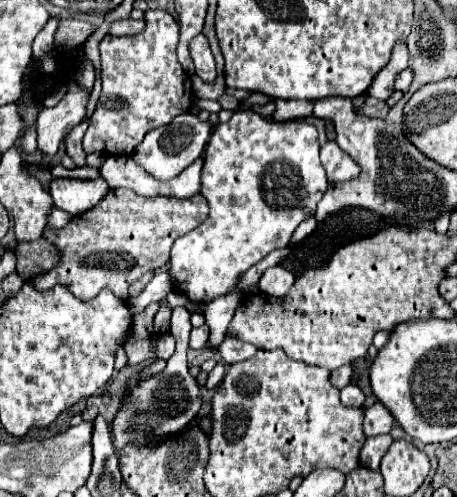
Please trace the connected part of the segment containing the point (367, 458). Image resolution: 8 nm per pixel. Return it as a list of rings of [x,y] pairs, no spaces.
[[[380,434],[380,436],[368,438],[364,448],[362,448],[362,454],[360,454],[360,464],[364,468],[378,470],[380,468],[380,460],[388,452],[390,444],[392,444],[392,436],[390,434]]]

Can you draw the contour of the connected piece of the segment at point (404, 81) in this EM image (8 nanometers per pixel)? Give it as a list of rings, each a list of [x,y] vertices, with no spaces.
[[[410,68],[402,70],[402,72],[396,76],[396,90],[402,90],[402,92],[406,92],[406,90],[410,88],[412,80],[414,80],[414,72],[412,72]]]

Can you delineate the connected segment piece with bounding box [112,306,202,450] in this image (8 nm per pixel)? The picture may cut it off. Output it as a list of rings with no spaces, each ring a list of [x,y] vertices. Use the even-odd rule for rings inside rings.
[[[184,306],[174,308],[172,322],[170,322],[170,332],[176,338],[176,352],[168,360],[162,374],[142,382],[140,386],[136,386],[132,390],[132,394],[128,398],[124,398],[122,408],[118,410],[118,414],[112,422],[112,436],[114,436],[114,444],[116,444],[118,450],[126,444],[144,446],[150,440],[156,440],[156,438],[162,440],[162,438],[166,438],[174,432],[184,430],[196,418],[196,414],[200,410],[200,404],[202,404],[202,394],[200,394],[200,388],[198,388],[196,380],[188,372],[188,364],[186,364],[186,350],[188,350],[190,330],[192,330],[190,312]]]

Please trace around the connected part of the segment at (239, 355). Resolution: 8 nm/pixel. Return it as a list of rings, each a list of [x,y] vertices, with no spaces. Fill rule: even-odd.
[[[236,336],[224,338],[224,342],[222,342],[220,348],[218,348],[218,352],[220,352],[220,356],[224,358],[226,364],[234,364],[234,362],[248,360],[252,354],[256,354],[256,350],[258,350],[256,346],[246,344],[246,342],[242,342],[240,338],[236,338]]]

